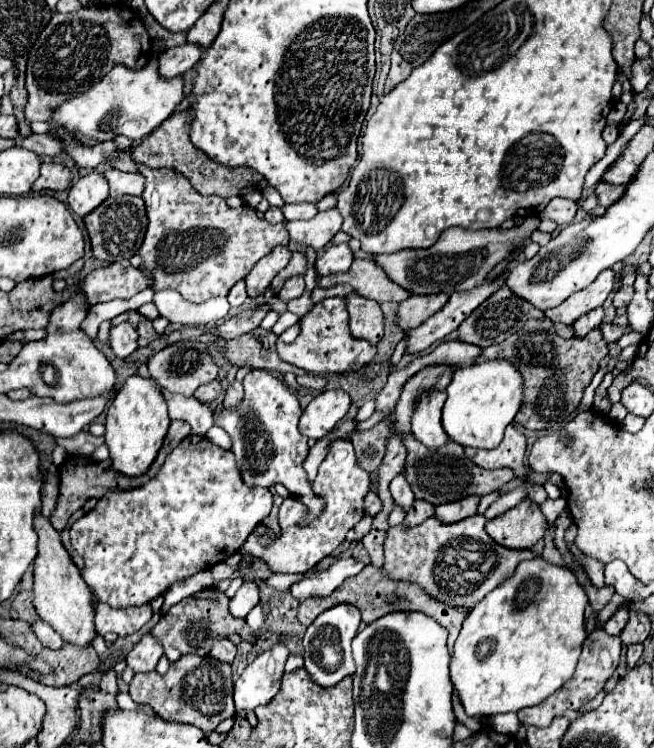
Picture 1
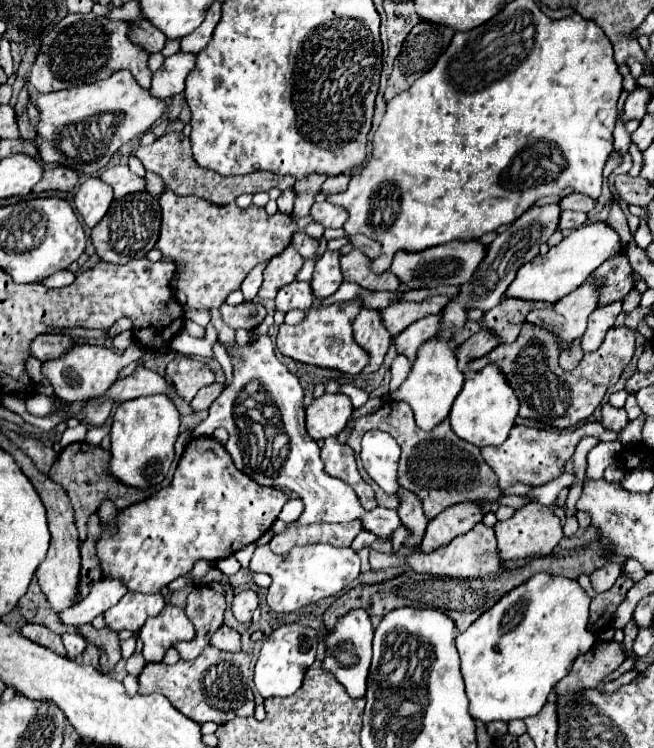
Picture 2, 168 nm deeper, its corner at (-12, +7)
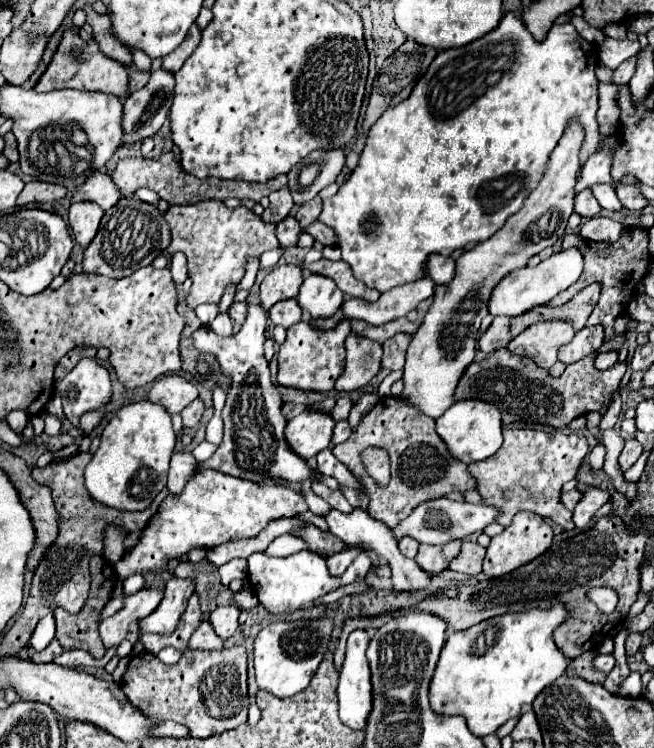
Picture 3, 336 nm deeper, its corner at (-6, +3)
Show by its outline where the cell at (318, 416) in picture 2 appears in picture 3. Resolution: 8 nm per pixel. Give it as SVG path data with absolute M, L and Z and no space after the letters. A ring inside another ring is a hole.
M304 410L302 414L298 414L296 418L292 418L288 422L286 440L290 442L290 448L298 456L308 460L330 444L334 426L336 426L336 422L334 422L332 414Z

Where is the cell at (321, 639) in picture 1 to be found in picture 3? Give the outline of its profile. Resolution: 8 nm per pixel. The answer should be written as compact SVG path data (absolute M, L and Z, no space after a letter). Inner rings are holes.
M366 630L350 632L346 642L346 658L338 680L340 720L356 730L364 730L368 712L372 708L372 686L366 660L368 640Z

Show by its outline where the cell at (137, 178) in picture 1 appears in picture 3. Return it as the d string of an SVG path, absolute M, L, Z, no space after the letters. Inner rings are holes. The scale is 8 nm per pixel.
M94 172L86 184L82 184L74 196L72 202L82 202L82 200L90 200L96 202L102 210L112 208L118 200L122 198L122 192L118 192L118 188L114 188L114 180L110 174L102 174L102 172Z

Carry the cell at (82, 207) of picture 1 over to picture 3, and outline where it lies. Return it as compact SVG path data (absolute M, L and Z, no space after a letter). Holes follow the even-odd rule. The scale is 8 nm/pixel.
M90 202L72 204L68 212L68 222L72 226L74 240L82 246L88 246L98 232L102 216L104 216L104 210L98 208L98 204L90 204Z

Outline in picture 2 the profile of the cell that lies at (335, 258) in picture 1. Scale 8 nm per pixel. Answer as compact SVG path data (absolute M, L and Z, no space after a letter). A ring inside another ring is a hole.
M324 252L314 268L314 278L310 282L316 300L332 296L342 284L340 272L340 252Z

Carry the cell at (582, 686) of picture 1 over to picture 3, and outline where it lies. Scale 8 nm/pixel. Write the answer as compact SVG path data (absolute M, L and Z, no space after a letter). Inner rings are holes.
M598 654L592 664L594 664L596 670L608 674L608 672L614 668L614 656L612 656L612 654Z

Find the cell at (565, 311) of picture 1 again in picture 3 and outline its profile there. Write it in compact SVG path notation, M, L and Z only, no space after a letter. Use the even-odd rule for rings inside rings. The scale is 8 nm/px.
M546 320L532 324L518 338L508 344L512 354L530 356L538 366L552 368L558 360L560 346L568 344L574 338L576 330L568 320Z

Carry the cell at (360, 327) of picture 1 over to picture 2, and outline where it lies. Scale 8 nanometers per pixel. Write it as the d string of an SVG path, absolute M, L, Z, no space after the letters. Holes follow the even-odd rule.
M360 312L354 320L354 340L370 354L368 366L362 374L372 374L382 366L388 346L392 344L392 336L384 328L378 312Z

